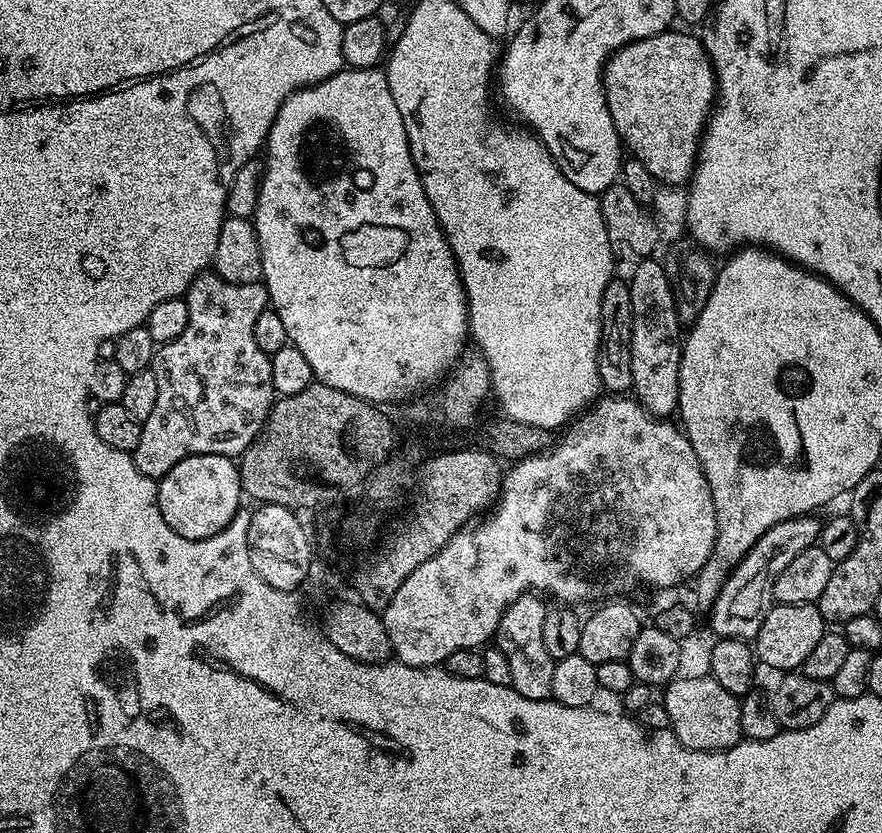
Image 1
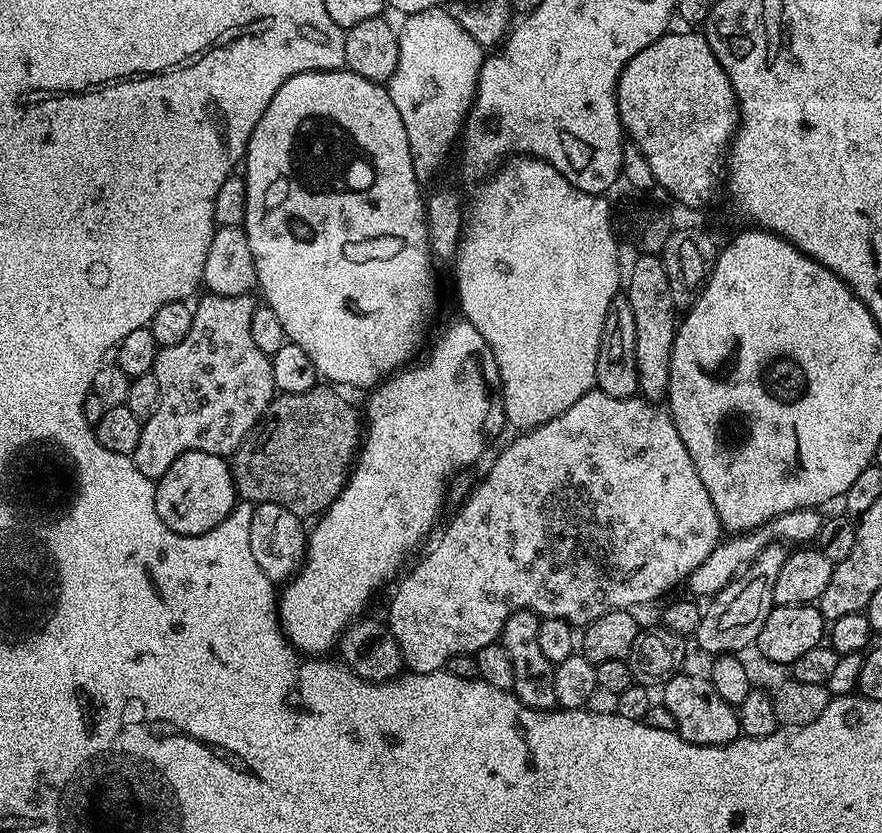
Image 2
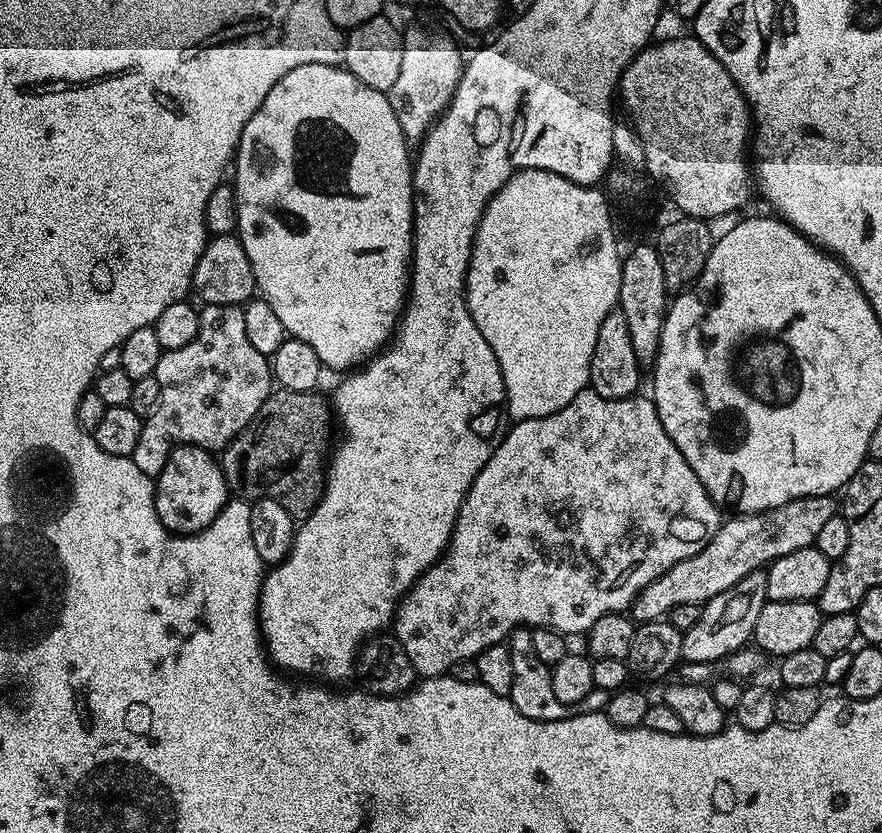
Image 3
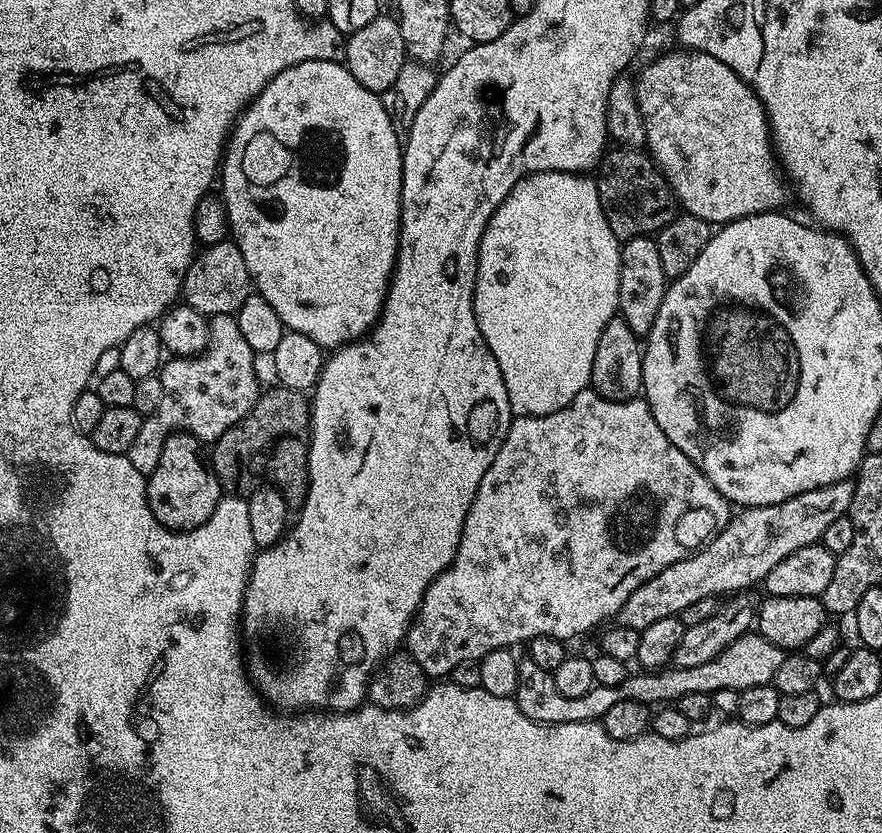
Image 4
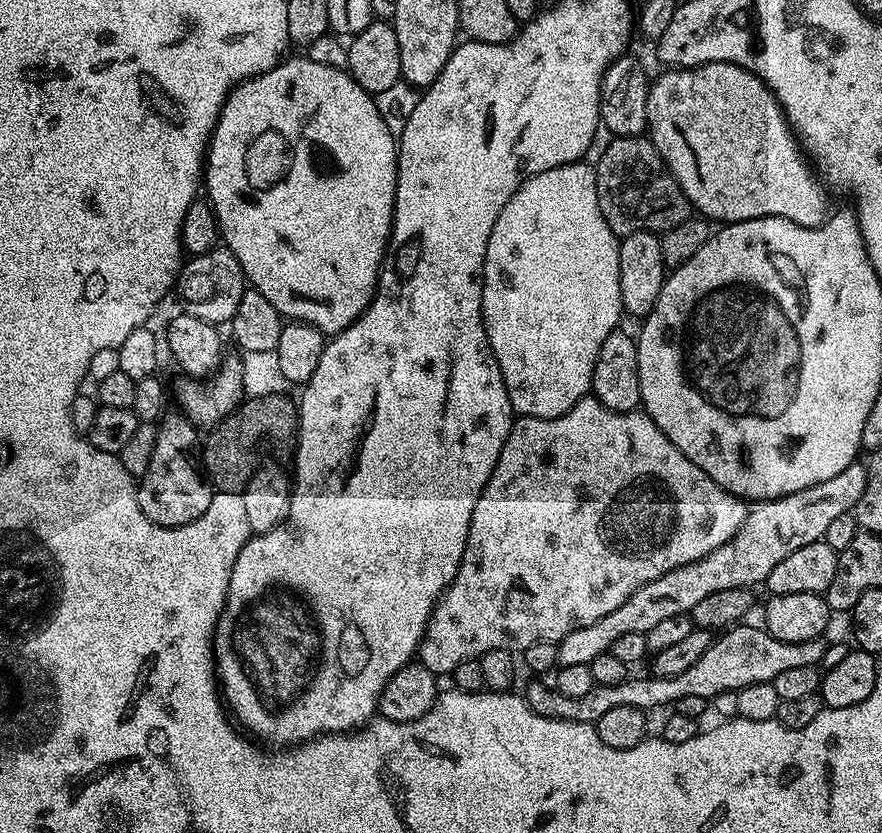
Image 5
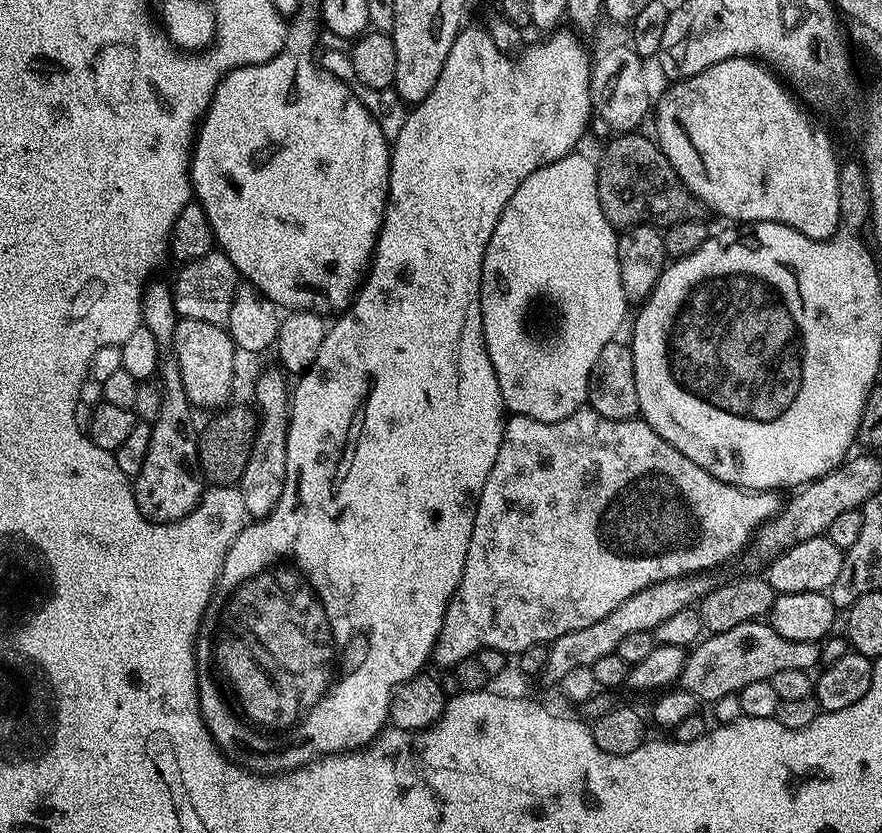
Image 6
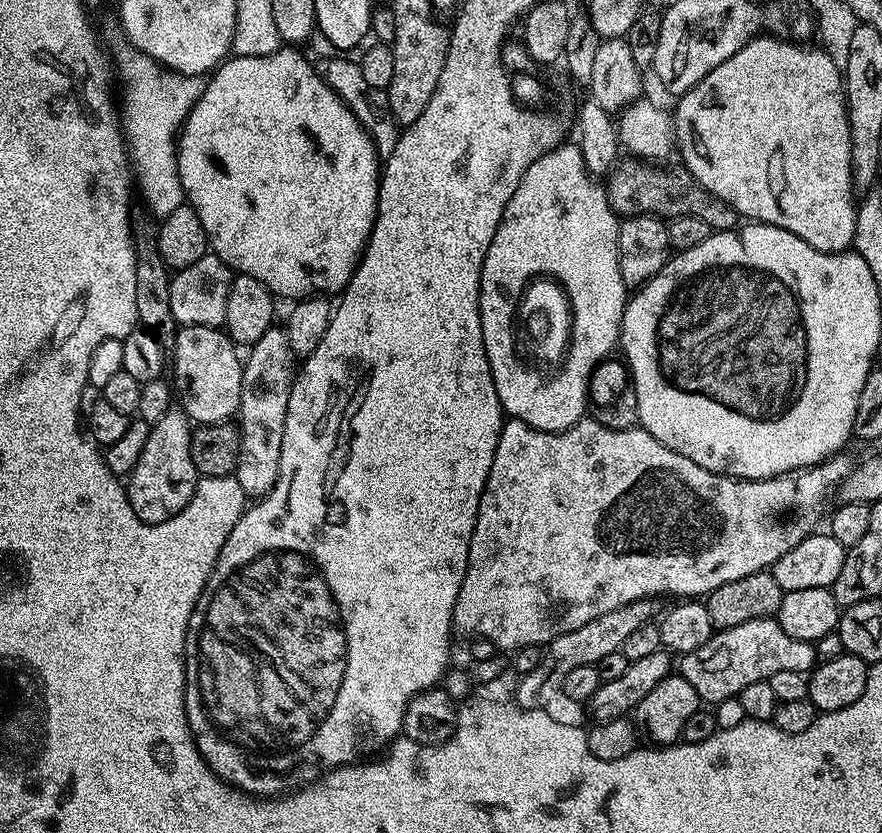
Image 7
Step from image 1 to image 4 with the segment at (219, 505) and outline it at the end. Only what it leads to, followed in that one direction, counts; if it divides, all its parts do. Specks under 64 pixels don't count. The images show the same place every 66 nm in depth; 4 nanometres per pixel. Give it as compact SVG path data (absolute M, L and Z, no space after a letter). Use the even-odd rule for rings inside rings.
M174 432L168 436L162 446L162 455L158 458L158 466L154 466L146 478L146 495L154 518L171 532L189 532L205 524L222 499L222 489L211 463L206 459L206 448L202 441L188 432Z

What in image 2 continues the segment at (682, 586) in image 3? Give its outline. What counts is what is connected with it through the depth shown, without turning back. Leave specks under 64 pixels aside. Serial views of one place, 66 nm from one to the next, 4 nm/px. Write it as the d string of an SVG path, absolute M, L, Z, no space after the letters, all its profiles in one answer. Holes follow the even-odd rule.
M814 508L794 510L781 516L775 516L770 522L766 522L760 528L752 529L751 532L732 534L727 538L721 539L716 549L706 558L706 562L702 562L702 566L698 566L688 576L686 588L693 592L689 592L693 597L701 598L700 596L704 596L703 598L711 598L717 592L722 591L731 580L736 579L767 544L783 542L788 546L804 546L809 542L815 541L820 535L820 525L822 523L820 514Z

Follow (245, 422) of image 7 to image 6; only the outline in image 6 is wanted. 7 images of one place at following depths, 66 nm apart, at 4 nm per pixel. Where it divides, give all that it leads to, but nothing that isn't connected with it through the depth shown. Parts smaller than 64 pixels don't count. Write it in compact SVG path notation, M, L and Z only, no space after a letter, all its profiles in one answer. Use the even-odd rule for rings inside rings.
M279 367L268 368L256 380L252 388L252 396L256 399L255 411L258 413L256 432L252 438L252 449L246 462L246 470L242 470L239 490L242 494L244 511L249 517L268 516L275 510L278 498L282 498L282 486L286 482L286 438L288 437L288 409L290 407L290 384L287 384L285 373Z

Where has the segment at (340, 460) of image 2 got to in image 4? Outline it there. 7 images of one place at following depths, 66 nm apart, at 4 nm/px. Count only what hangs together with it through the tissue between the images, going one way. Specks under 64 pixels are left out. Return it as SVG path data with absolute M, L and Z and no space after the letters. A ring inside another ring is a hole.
M272 386L269 392L267 389L250 410L250 414L242 418L242 422L235 424L211 445L210 463L221 489L229 496L247 498L256 489L271 486L279 490L289 502L303 501L304 495L308 493L308 431L311 417L310 400L305 393L279 386Z

